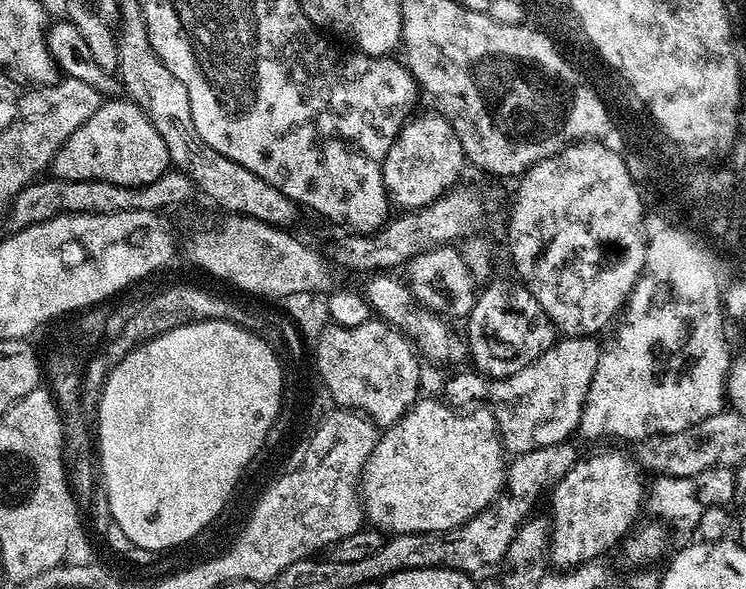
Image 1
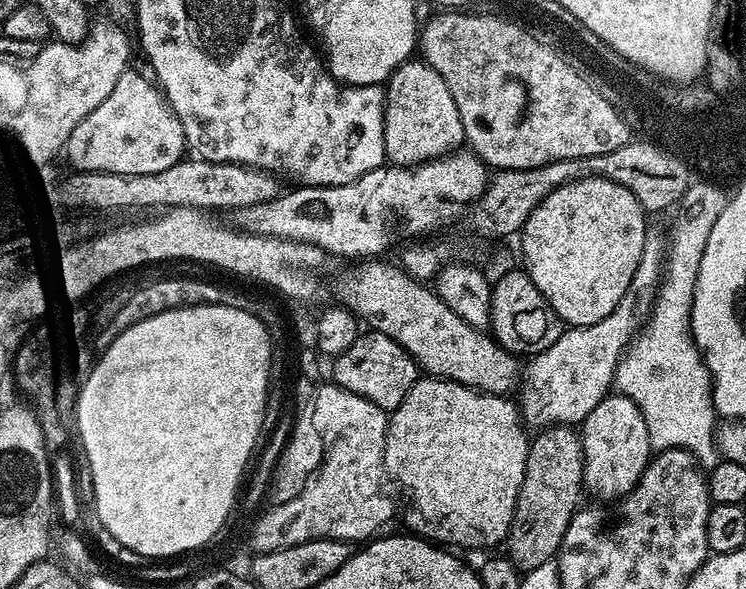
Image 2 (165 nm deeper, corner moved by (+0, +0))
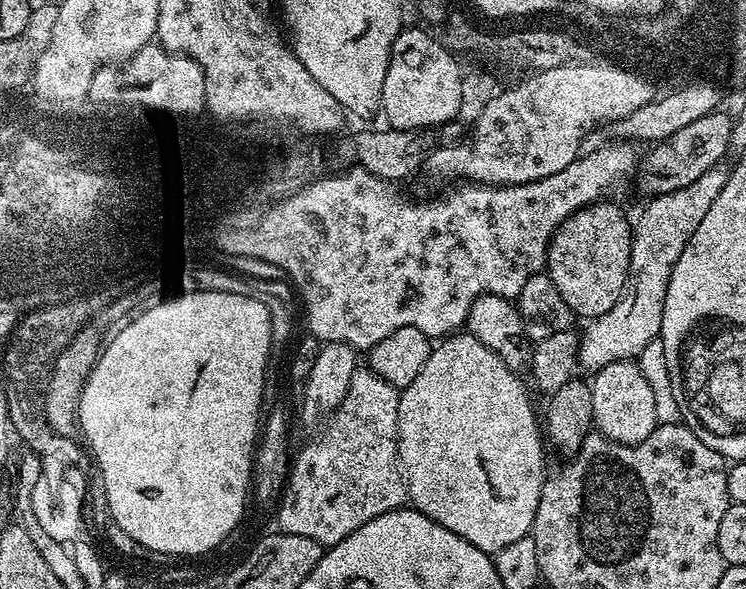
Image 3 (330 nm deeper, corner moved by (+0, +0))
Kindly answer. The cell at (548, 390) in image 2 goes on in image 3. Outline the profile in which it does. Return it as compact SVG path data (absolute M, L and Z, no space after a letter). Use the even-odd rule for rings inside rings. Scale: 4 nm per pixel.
M721 162L714 165L702 178L682 186L682 190L670 190L661 196L651 197L647 201L644 213L635 217L632 229L632 249L628 280L624 284L624 293L606 310L606 314L589 319L588 329L579 333L580 353L579 367L589 368L595 374L602 366L619 360L636 360L646 346L660 335L662 326L662 306L666 302L666 290L674 262L682 258L690 234L698 230L702 218L714 206L714 198L722 194L722 186L728 181L729 165Z

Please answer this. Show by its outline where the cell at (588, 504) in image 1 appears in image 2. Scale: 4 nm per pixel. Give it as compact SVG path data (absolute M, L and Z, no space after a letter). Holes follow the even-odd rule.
M609 394L590 410L582 422L584 442L583 487L600 496L619 498L634 487L644 472L654 449L646 430L646 418L635 402L626 396Z

